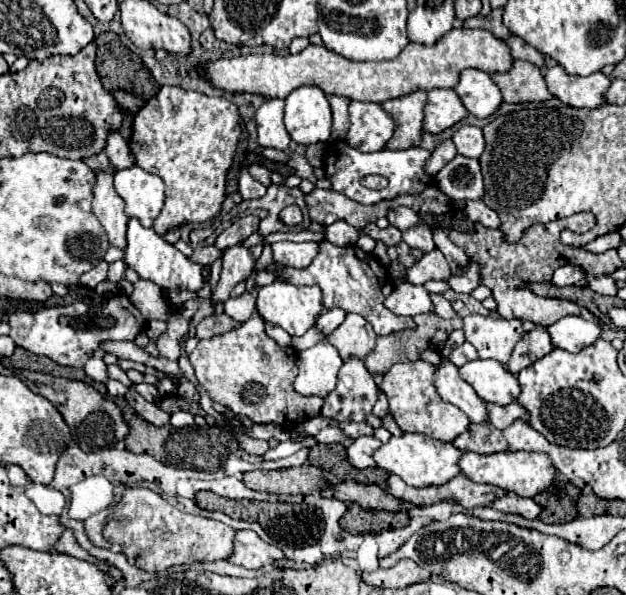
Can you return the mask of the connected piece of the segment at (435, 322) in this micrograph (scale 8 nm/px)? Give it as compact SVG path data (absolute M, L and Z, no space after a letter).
M435 313L415 315L415 329L403 329L389 335L379 335L375 349L365 357L365 367L371 373L387 373L399 361L417 361L419 349L431 347L431 337L435 329L445 329L451 333L453 329L461 329L461 317L445 321Z

